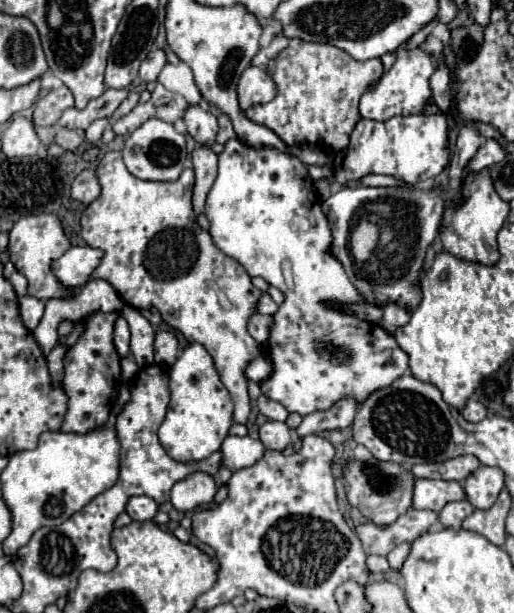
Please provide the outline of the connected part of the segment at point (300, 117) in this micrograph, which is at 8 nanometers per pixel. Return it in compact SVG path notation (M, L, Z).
M301 42L295 48L289 46L279 52L275 56L275 72L271 60L267 74L275 80L279 94L267 104L247 108L247 118L271 128L287 146L309 144L341 152L349 146L351 136L345 134L345 128L355 128L361 118L357 108L361 92L383 74L383 64L379 58L357 62L331 44Z

